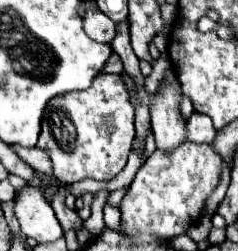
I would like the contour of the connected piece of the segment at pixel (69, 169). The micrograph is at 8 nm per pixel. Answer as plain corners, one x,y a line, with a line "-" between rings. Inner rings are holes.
99,73
99,77
95,77
89,89
63,93
47,105
37,147
47,151
47,155
51,157
53,175
59,183
71,185
87,177
103,181
103,179
113,179
125,167
129,151
131,151
131,143
133,143
133,133
135,133
133,105
129,103
129,91
123,77
111,75
111,73

